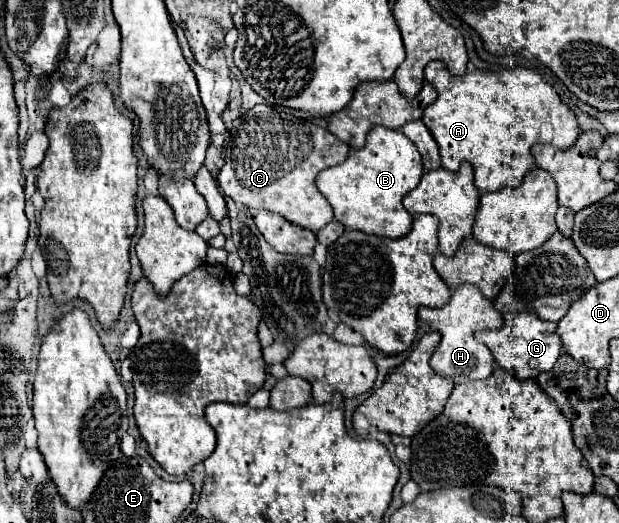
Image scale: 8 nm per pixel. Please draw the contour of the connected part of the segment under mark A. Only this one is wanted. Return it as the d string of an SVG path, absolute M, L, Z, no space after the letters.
M431 61L425 67L425 81L437 89L437 99L425 107L421 121L439 145L441 165L449 171L457 171L461 161L469 161L475 171L475 185L481 193L519 185L525 173L535 167L531 155L535 143L567 149L579 137L575 113L559 99L557 91L531 69L475 69L457 77L449 73L443 61Z

